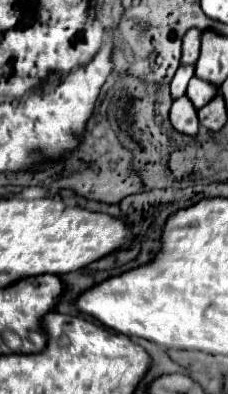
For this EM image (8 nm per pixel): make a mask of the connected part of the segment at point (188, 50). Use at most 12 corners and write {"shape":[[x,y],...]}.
{"shape":[[191,28],[183,36],[181,64],[199,58],[201,30]]}

